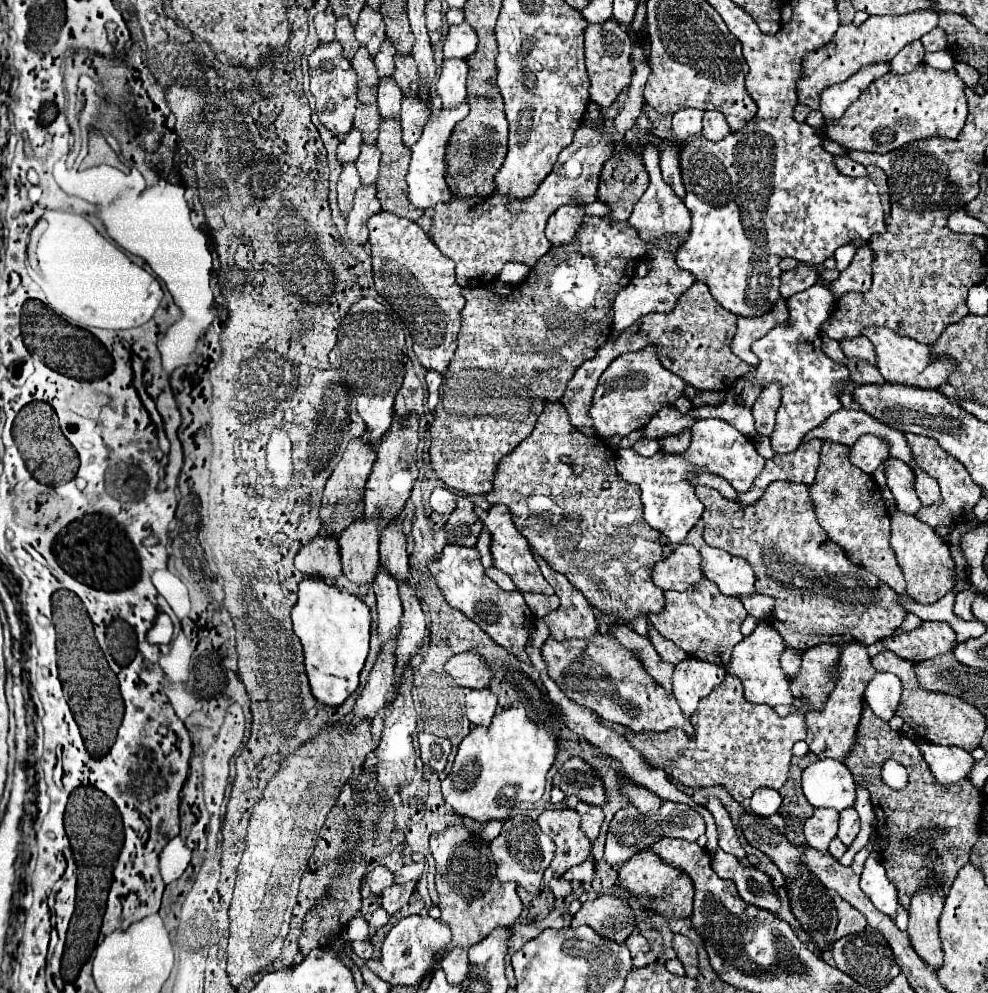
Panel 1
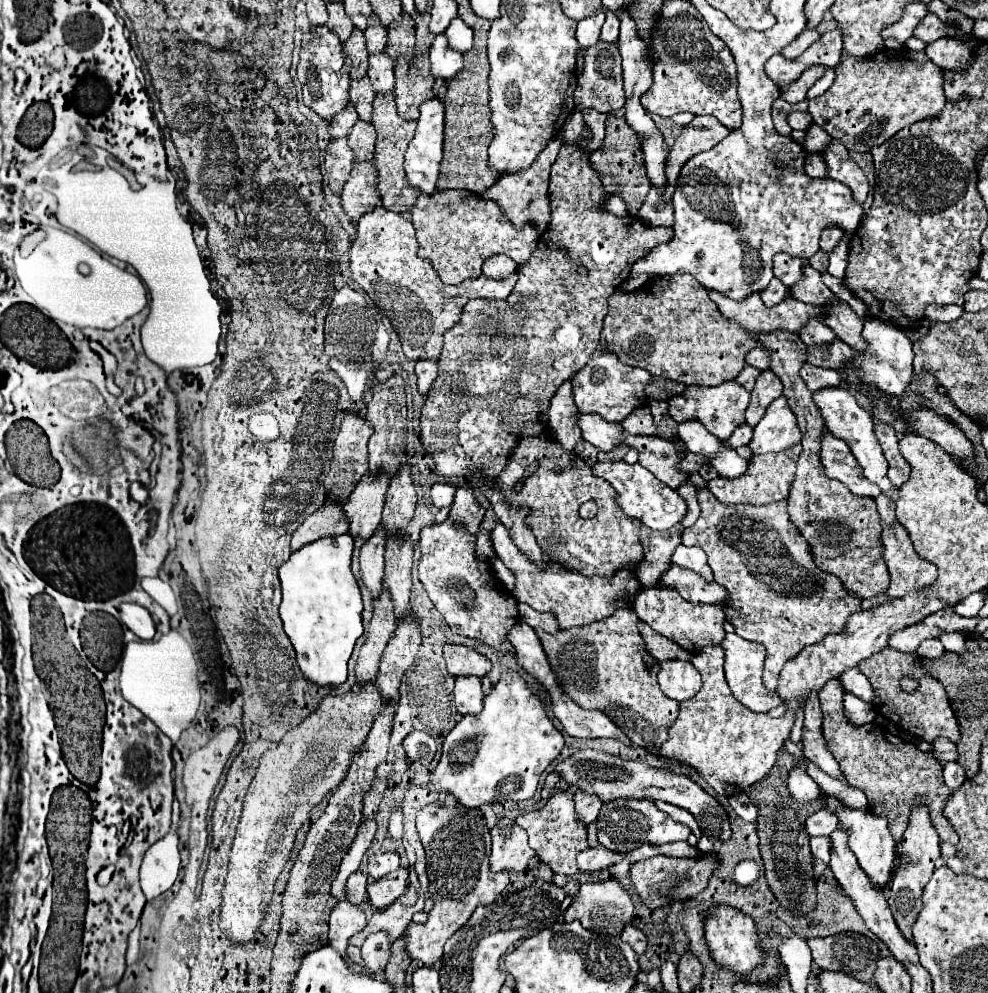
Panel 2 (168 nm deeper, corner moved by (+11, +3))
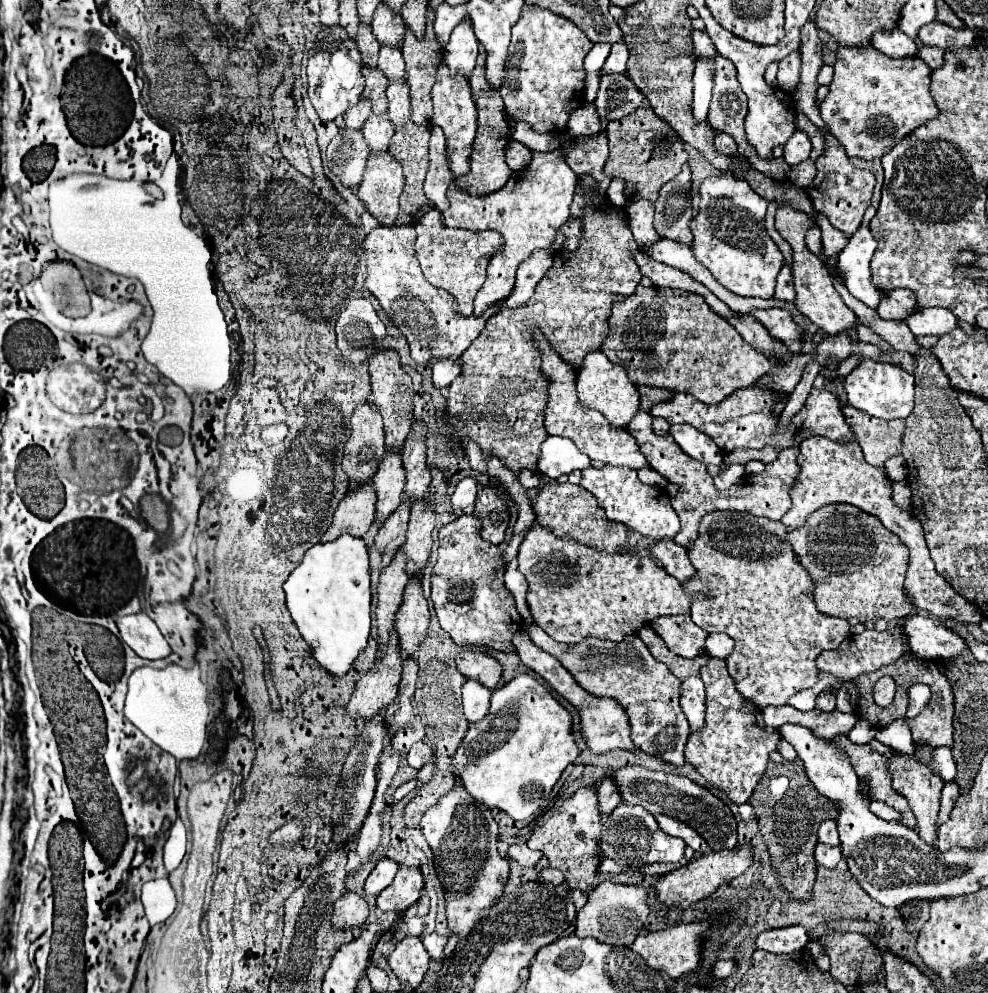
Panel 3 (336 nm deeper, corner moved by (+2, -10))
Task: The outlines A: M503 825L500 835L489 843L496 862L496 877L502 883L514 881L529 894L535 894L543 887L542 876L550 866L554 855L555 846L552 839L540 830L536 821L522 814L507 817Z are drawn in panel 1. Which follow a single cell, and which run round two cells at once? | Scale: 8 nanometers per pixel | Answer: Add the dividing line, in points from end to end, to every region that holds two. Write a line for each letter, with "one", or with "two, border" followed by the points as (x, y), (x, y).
A: one

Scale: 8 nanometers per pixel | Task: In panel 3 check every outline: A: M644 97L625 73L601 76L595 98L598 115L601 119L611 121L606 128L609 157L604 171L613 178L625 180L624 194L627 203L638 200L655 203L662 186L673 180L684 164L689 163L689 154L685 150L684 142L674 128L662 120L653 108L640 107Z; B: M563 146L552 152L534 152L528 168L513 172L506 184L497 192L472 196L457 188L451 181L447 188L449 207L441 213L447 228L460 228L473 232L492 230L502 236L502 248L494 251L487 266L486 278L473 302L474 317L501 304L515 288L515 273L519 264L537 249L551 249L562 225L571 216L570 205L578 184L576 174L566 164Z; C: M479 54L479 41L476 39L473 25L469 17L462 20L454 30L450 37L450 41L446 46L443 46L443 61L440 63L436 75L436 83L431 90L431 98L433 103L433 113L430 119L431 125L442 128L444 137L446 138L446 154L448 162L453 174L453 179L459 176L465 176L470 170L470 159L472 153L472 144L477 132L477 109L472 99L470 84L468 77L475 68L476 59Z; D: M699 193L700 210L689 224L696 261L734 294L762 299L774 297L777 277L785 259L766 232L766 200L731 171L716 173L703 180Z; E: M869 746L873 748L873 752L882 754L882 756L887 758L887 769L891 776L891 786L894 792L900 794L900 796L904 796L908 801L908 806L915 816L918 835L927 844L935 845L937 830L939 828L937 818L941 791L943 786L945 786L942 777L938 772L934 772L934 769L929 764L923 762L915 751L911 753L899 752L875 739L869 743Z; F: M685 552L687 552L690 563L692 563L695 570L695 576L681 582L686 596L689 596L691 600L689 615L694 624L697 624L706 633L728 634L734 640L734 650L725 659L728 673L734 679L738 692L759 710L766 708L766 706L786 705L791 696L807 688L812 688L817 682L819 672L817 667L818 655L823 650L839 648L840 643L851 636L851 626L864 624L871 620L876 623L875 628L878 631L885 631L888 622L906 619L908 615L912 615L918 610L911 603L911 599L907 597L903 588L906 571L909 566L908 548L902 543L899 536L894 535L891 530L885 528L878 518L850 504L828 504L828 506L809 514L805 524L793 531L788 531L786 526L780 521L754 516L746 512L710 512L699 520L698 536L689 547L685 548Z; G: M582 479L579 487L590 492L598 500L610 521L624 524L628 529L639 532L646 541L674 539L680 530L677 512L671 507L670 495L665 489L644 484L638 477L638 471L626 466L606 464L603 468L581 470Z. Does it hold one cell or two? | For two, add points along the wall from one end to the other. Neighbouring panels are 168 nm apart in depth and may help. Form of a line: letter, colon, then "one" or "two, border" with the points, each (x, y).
A: two, border (639, 107), (628, 115), (611, 121)
B: one
C: two, border (443, 61), (453, 74), (462, 74), (467, 77)
D: one
E: one
F: two, border (788, 531), (787, 541), (811, 580), (815, 607), (825, 615), (841, 617), (851, 625)
G: one

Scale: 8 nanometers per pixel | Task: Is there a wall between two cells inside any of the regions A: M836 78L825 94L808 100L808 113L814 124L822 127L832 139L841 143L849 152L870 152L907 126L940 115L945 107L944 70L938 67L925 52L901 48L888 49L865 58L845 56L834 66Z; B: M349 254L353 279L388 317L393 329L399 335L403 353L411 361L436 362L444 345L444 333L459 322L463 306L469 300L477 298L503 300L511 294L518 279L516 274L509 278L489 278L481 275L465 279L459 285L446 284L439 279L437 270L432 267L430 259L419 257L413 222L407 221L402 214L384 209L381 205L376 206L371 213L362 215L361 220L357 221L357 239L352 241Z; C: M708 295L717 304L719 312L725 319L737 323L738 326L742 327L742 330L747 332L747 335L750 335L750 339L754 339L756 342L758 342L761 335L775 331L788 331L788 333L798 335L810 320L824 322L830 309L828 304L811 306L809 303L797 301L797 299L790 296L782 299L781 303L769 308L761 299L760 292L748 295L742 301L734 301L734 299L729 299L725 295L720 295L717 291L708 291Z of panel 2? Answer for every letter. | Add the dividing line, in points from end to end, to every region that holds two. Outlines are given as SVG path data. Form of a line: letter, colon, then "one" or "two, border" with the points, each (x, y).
A: one
B: one
C: one

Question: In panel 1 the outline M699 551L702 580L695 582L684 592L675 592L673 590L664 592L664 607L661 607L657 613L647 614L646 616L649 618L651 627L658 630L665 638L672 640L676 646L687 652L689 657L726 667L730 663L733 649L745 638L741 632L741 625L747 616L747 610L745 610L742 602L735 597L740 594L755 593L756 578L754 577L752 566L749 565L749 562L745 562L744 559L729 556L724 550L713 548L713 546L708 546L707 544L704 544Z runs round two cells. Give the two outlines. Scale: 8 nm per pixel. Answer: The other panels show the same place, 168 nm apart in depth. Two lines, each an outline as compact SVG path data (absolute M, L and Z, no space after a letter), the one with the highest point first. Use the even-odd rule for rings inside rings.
M704 544L700 548L701 576L717 586L721 594L736 597L755 593L752 566L744 559L729 556L720 548Z
M706 578L695 582L684 592L675 592L673 590L664 592L664 598L664 607L661 607L660 611L646 615L649 618L649 625L658 630L665 638L672 640L676 646L687 652L689 657L726 667L730 663L733 649L745 638L741 632L741 625L747 616L747 610L745 610L742 602L733 596L721 594L717 586L706 580Z

